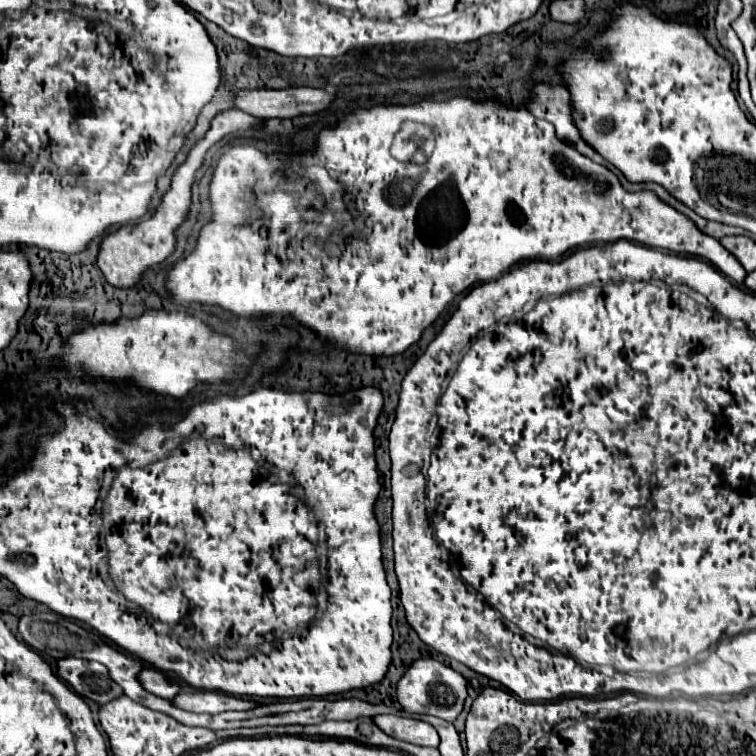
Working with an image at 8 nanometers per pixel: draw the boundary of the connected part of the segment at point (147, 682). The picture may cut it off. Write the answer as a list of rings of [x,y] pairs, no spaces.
[[[145,667],[139,675],[139,681],[143,683],[143,687],[159,697],[165,697],[165,699],[171,699],[175,697],[179,691],[181,691],[181,683],[167,677],[163,671],[159,669],[153,669],[153,667]]]

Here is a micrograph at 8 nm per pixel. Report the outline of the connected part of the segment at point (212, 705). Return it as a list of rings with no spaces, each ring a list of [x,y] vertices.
[[[197,689],[197,691],[181,691],[173,703],[181,709],[193,711],[193,713],[221,713],[229,709],[253,709],[259,703],[253,699],[243,699],[243,697],[231,697],[229,693],[219,693],[219,691],[207,691],[207,689]]]

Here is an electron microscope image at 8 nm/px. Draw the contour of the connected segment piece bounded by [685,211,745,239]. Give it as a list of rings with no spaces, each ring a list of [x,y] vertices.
[[[687,211],[685,215],[687,215],[703,233],[707,233],[707,235],[711,235],[711,237],[715,237],[715,239],[721,239],[721,237],[725,237],[725,235],[745,235],[745,231],[739,229],[739,227],[729,227],[729,225],[719,225],[719,223],[715,223],[715,221],[707,221],[707,219],[699,217],[695,211]]]

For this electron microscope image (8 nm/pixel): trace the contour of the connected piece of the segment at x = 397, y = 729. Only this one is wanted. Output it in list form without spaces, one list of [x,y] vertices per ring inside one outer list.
[[[377,715],[373,721],[379,725],[381,731],[385,731],[387,735],[399,741],[407,741],[423,747],[439,747],[439,735],[431,725],[423,721],[397,717],[397,715]]]

